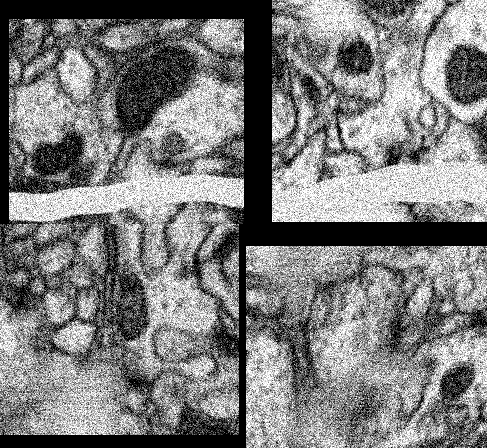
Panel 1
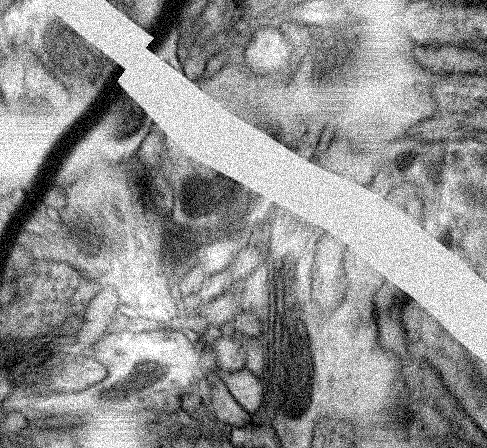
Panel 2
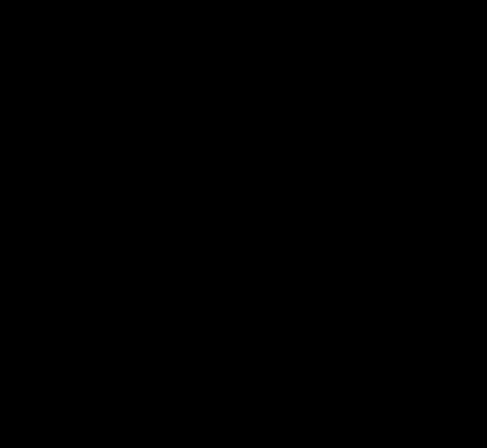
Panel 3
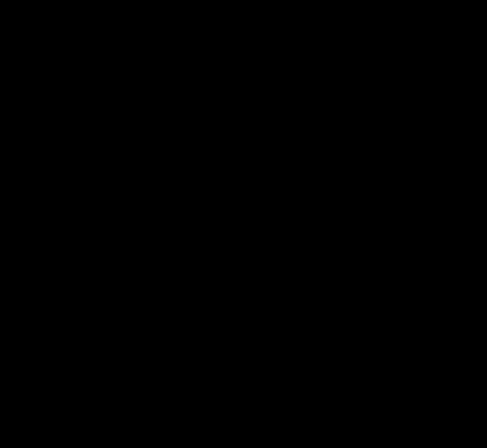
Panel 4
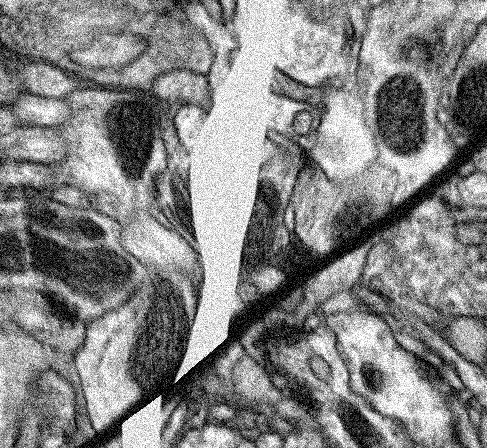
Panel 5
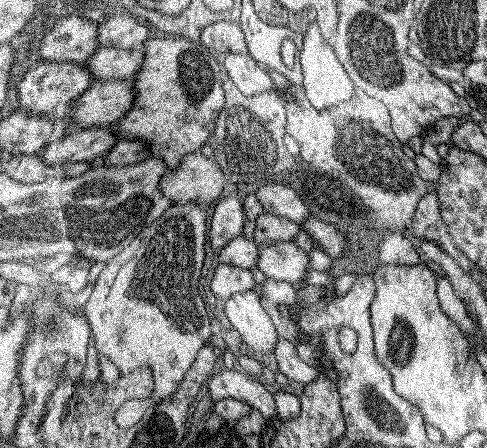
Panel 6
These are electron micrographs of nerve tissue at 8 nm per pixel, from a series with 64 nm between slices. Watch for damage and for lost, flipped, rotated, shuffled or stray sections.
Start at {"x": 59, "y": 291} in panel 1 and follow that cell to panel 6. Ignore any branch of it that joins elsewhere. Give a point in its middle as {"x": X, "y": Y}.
{"x": 254, "y": 324}

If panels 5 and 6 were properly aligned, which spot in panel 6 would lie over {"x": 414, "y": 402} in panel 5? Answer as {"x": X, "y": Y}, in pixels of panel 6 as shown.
{"x": 434, "y": 381}

